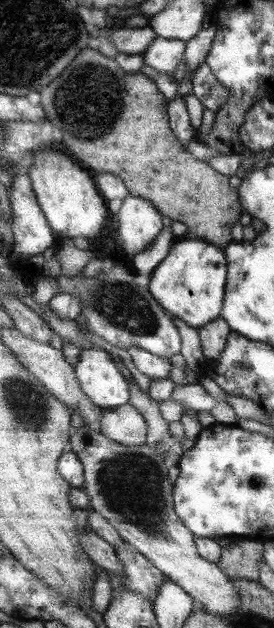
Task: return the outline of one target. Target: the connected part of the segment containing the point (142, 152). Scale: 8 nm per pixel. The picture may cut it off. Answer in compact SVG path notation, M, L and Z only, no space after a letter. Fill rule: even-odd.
M94 46L81 49L80 55L76 55L76 61L72 61L72 65L68 65L68 69L64 69L64 73L60 73L60 77L55 79L56 81L52 80L37 91L40 95L39 105L45 113L45 119L60 130L61 142L70 151L70 156L81 164L86 163L85 168L95 175L104 173L118 177L124 182L129 196L144 198L144 201L150 202L164 217L186 225L184 239L201 239L218 246L220 250L234 242L230 228L242 213L238 194L230 189L228 177L214 171L206 162L197 163L191 160L186 147L176 141L167 120L167 99L148 76L142 72L125 72L114 58L108 59L100 55ZM110 129L114 129L112 147L118 151L112 151L116 153L114 159L104 159L104 133L110 133Z

